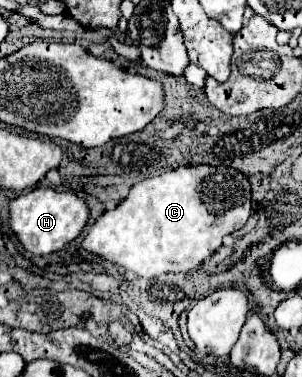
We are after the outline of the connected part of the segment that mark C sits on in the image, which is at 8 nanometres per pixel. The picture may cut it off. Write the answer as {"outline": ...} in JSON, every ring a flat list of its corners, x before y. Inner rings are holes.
{"outline":[[189,165,177,167,157,177,149,177,131,187,127,199,123,199,113,211,105,211,89,235,83,241,83,249,99,255,105,261,121,265,141,277,155,277,171,271,193,271,211,253,215,253,225,235,241,229,251,215,251,185,249,179,231,167,213,165]]}

